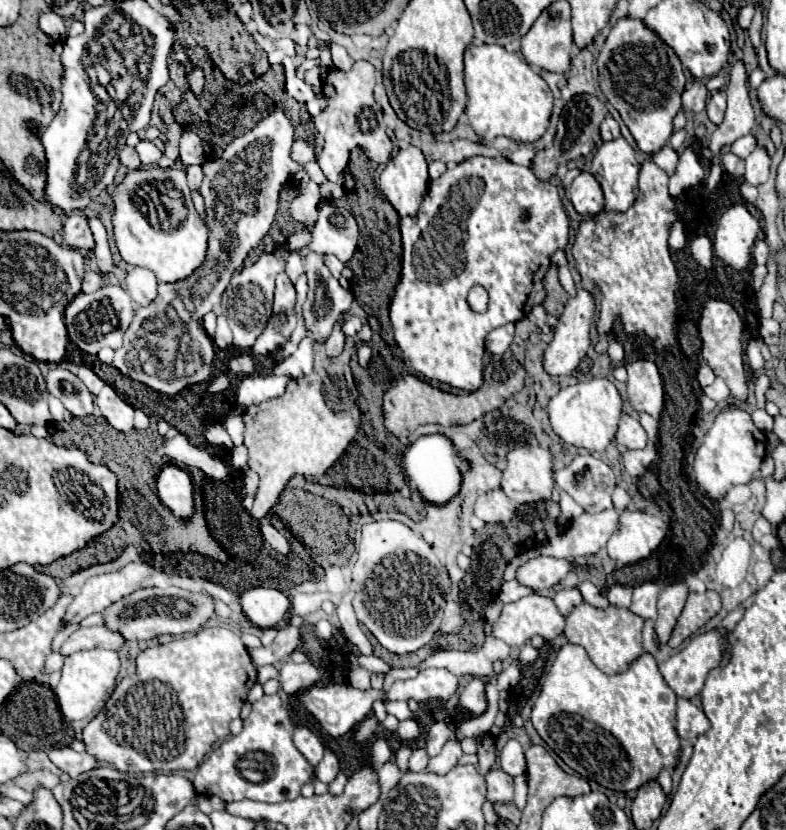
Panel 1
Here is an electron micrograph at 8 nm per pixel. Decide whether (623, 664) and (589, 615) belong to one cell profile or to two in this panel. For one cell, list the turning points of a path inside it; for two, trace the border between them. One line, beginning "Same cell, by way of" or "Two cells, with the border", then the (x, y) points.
Same cell, by way of (621, 656)

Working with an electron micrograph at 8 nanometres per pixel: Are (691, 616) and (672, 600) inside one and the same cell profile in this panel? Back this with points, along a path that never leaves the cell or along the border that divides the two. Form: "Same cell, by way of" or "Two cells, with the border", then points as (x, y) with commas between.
Two cells, with the border (667, 647), (675, 624), (690, 594)

